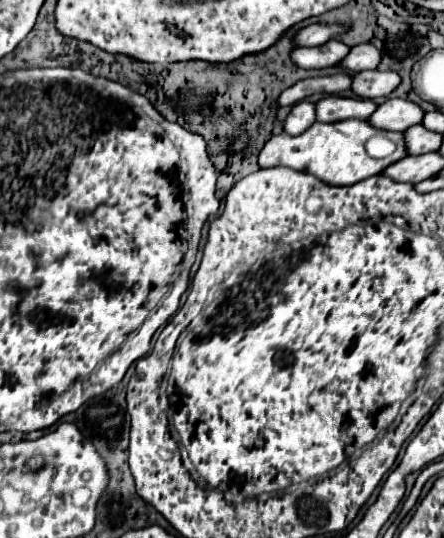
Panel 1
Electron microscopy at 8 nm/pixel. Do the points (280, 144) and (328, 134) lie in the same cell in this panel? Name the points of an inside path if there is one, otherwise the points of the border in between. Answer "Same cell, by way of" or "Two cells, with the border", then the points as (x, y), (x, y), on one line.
Same cell, by way of (293, 157), (330, 141)

